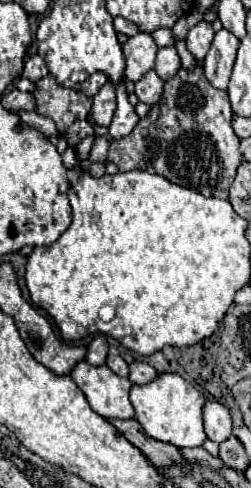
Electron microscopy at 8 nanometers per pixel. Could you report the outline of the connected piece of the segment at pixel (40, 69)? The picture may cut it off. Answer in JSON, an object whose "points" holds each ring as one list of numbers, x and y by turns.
{"points":[[33,54,27,62,25,62,25,68,23,68,23,78,29,78,31,82,47,76,47,66,45,66,45,60,39,56,39,54]]}

